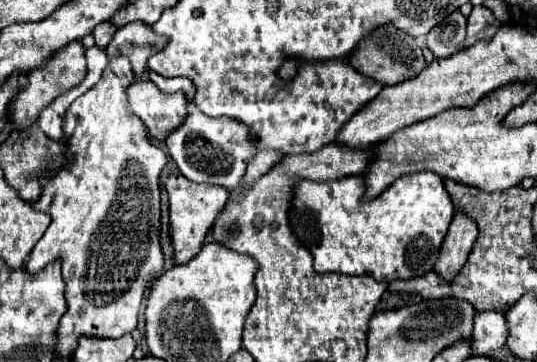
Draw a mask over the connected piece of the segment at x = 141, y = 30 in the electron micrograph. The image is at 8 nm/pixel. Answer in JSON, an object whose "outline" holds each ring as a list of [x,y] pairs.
{"outline":[[[134,21],[130,25],[120,27],[114,33],[112,41],[106,47],[106,53],[108,53],[108,57],[128,55],[128,59],[134,67],[134,75],[140,77],[142,71],[146,69],[146,61],[150,59],[150,55],[156,49],[162,51],[166,45],[168,45],[168,37],[156,33],[144,21]]]}

